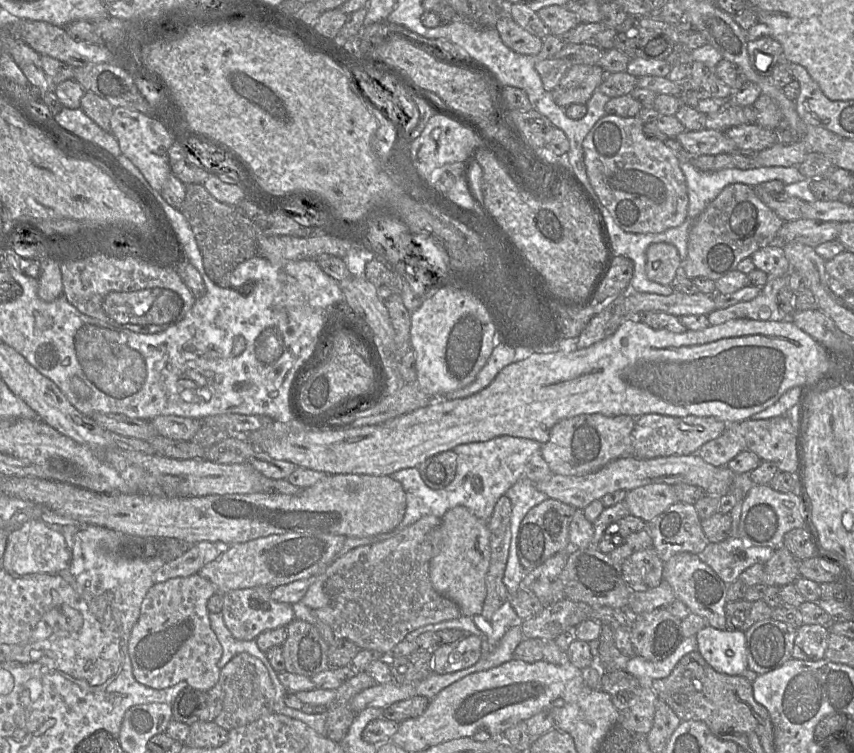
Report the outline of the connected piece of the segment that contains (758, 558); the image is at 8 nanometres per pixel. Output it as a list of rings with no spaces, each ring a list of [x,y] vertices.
[[[732,536],[719,543],[708,543],[698,556],[729,585],[754,564],[764,565],[774,551],[769,547],[747,546],[737,536]]]

